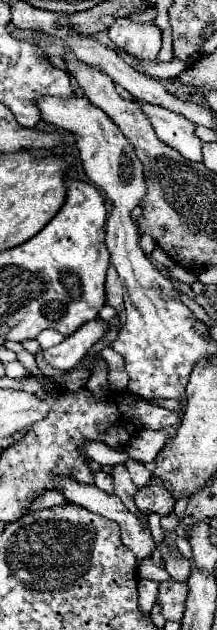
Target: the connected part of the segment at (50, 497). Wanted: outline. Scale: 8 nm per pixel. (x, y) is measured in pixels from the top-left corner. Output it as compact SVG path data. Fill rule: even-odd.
M48 491L44 495L40 495L38 499L34 499L30 511L36 511L36 509L42 509L42 507L56 507L56 505L64 505L64 497L62 493L56 493L56 491Z

